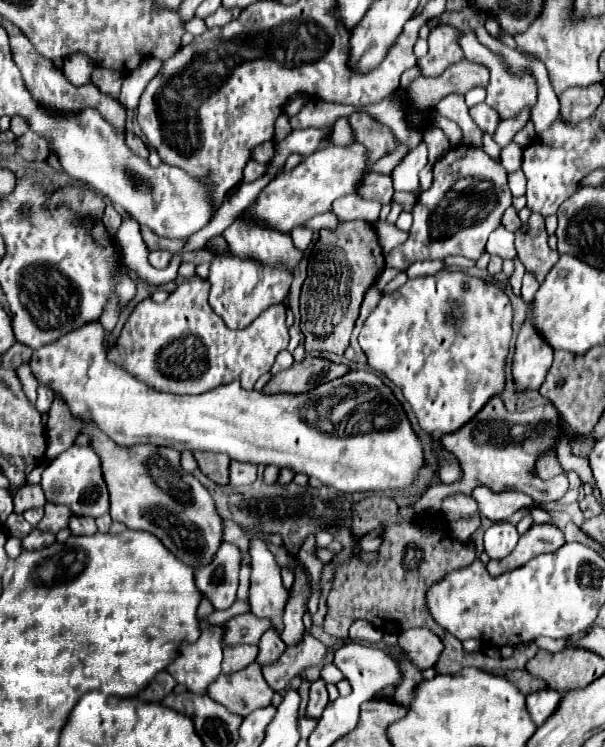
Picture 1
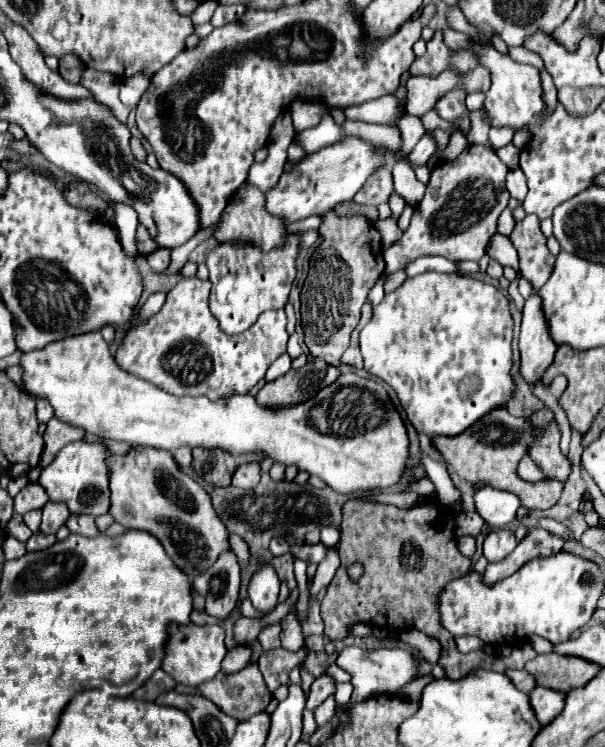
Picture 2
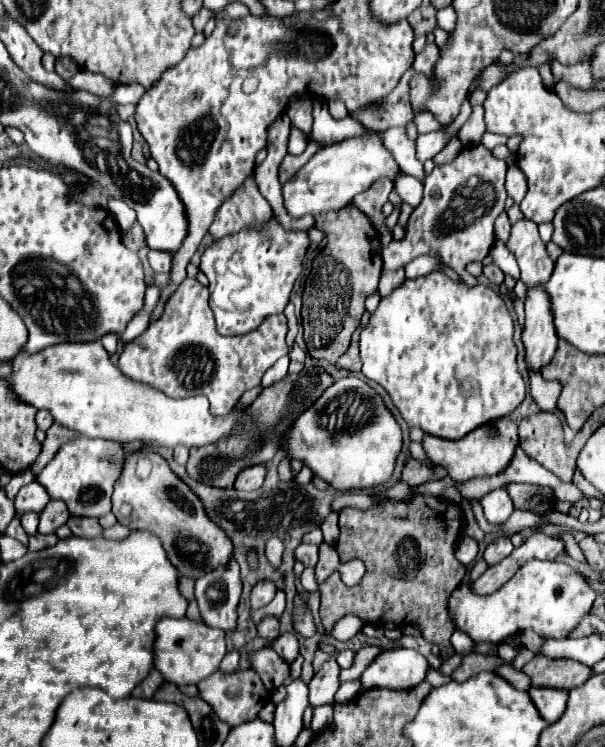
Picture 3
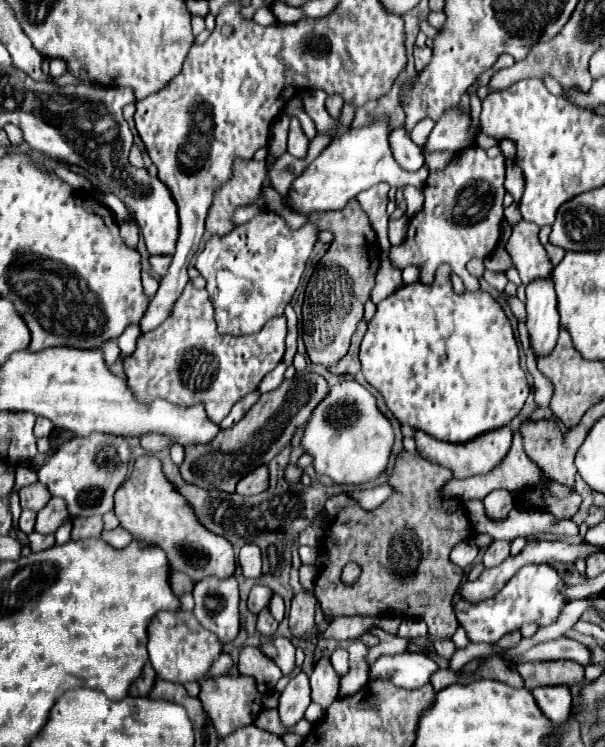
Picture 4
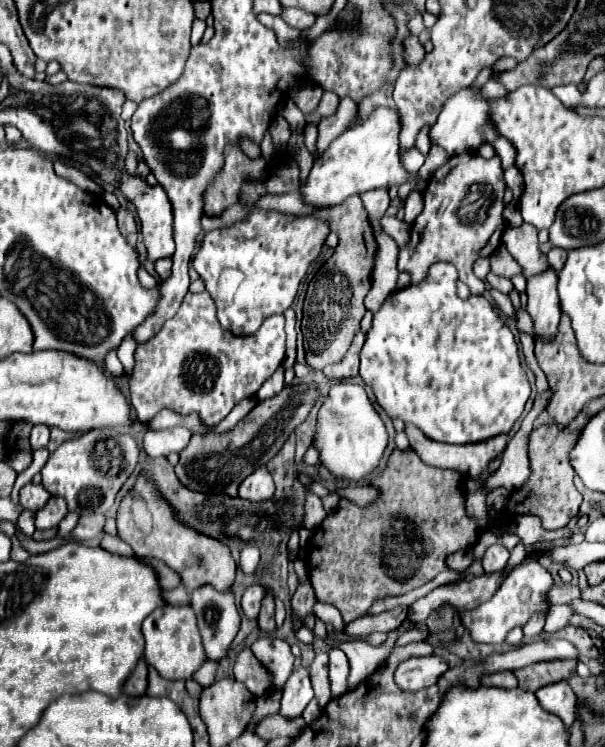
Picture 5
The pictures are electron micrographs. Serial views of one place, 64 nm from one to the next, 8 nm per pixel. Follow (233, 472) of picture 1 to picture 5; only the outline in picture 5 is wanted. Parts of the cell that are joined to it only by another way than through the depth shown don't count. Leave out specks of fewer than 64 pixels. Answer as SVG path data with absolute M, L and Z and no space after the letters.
M266 466L256 468L256 472L252 472L238 490L238 496L244 500L252 500L252 502L260 502L266 498L272 498L274 494L274 482L270 472L266 470Z

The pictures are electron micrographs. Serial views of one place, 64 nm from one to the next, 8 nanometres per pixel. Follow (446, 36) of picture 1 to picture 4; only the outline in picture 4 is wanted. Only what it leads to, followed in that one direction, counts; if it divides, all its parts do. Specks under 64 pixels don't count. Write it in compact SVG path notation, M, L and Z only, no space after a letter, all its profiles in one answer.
M424 46L424 48L416 48L412 56L414 56L416 70L424 70L426 64L430 64L430 60L432 60L432 48L428 48L428 46Z

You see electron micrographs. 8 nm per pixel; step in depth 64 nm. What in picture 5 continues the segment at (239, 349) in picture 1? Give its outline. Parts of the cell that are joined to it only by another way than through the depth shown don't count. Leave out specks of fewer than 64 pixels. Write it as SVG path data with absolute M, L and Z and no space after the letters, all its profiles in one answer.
M188 292L188 296L184 296L184 300L180 304L178 314L172 320L168 320L156 336L152 336L144 344L138 344L138 348L136 348L134 370L130 376L130 400L136 410L136 416L142 422L146 422L160 408L168 406L180 414L198 412L200 418L208 426L216 426L230 414L230 410L234 408L236 402L240 402L248 396L256 396L256 392L264 384L264 380L270 378L274 374L274 370L282 364L284 350L286 350L284 340L286 340L286 332L284 332L284 316L282 314L270 316L268 320L264 320L264 324L254 334L236 338L234 334L220 328L220 324L216 320L216 306L210 300L208 292L202 292L202 294Z

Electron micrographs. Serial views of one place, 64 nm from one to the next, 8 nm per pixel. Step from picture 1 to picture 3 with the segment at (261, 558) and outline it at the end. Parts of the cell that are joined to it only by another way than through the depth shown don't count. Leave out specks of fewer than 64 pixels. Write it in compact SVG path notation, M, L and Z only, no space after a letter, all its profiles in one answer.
M270 580L258 582L258 584L252 588L252 592L250 592L250 604L252 604L252 608L270 604L272 598L274 598L274 594L276 594L276 584L274 584L274 582L270 582Z

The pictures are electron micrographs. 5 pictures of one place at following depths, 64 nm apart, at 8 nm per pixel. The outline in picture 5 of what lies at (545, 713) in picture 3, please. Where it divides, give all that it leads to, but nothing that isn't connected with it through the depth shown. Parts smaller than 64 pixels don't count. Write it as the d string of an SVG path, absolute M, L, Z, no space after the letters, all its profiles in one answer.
M568 682L548 684L540 690L536 690L536 698L546 712L558 716L566 726L570 726L574 722L574 718L576 718L576 696L574 696L572 688L568 686Z

